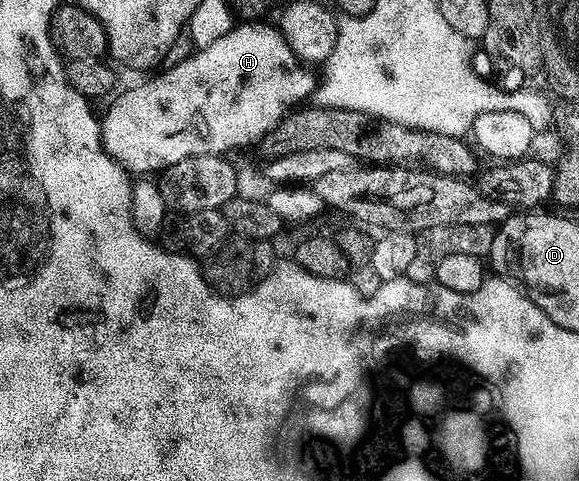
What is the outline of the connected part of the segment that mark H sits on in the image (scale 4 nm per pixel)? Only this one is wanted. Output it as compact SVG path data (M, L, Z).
M253 19L248 23L234 24L215 43L198 48L192 57L170 64L166 73L158 72L153 75L158 77L126 93L118 92L108 102L110 105L105 117L100 118L101 142L107 155L111 155L111 159L115 159L130 174L153 175L171 163L179 163L179 159L204 153L225 155L230 152L228 149L239 149L251 141L258 142L269 133L286 113L302 102L299 100L312 92L315 77L305 69L297 69L298 58L293 56L280 28L276 24L265 23L264 20Z

